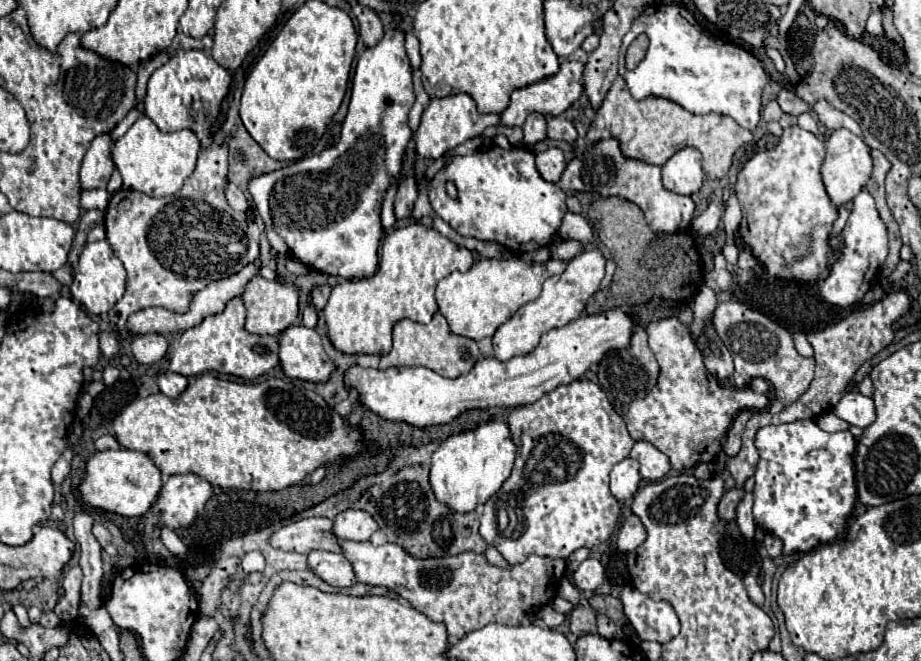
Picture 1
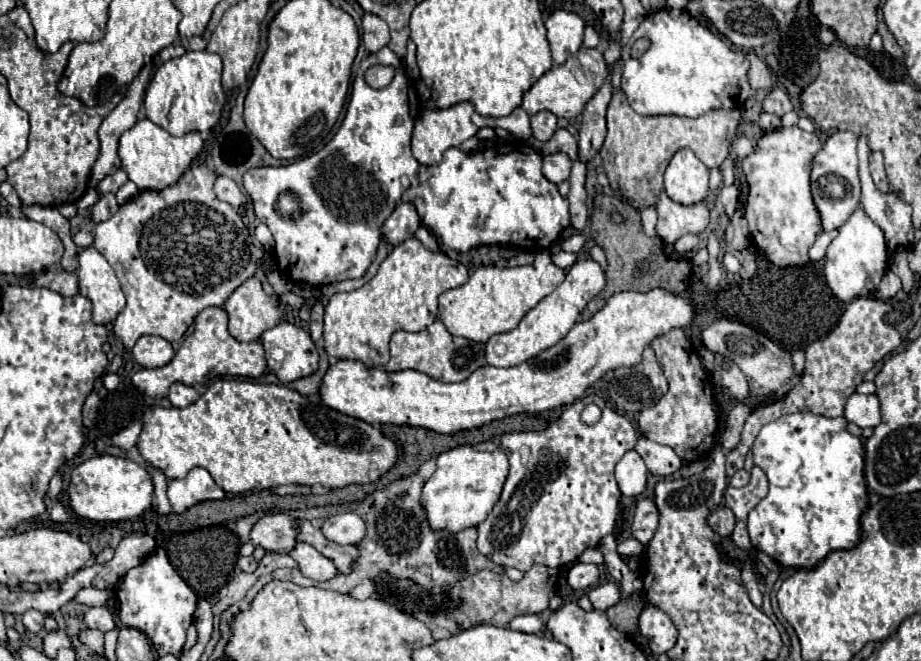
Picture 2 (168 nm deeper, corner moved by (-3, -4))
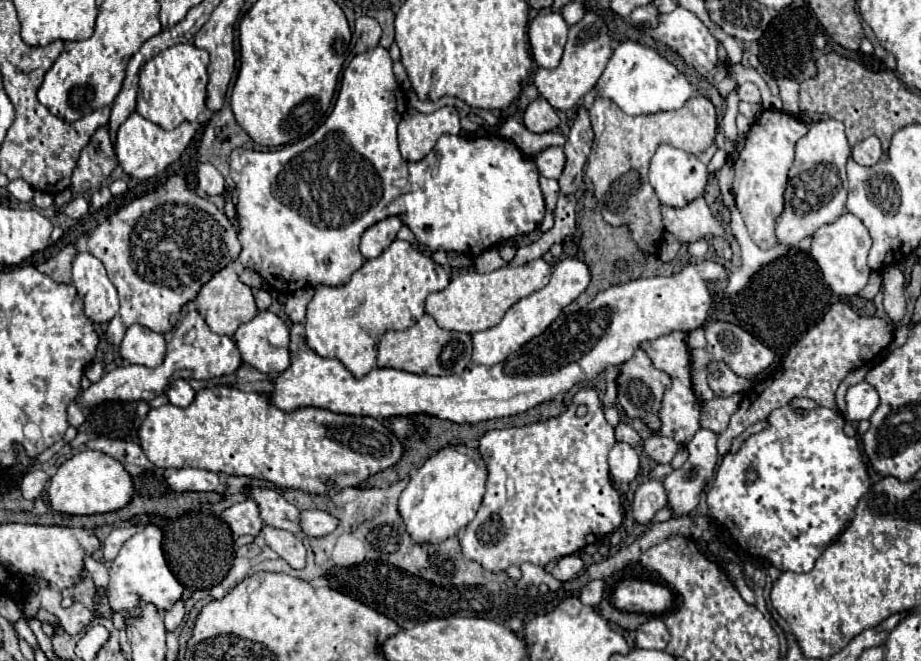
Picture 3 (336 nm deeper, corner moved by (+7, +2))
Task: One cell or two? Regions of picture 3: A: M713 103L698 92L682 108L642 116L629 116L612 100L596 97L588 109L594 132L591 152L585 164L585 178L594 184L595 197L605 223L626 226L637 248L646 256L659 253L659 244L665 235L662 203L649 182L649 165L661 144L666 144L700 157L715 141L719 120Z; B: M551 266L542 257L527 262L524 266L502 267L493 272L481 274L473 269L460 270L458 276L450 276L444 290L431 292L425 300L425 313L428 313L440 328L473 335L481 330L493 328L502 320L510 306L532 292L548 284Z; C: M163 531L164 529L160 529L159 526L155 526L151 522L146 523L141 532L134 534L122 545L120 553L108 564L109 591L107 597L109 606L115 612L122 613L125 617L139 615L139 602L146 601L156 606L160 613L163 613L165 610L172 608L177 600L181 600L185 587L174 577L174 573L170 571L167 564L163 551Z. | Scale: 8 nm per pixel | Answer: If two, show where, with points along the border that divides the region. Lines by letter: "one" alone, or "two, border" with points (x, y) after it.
A: one
B: one
C: one

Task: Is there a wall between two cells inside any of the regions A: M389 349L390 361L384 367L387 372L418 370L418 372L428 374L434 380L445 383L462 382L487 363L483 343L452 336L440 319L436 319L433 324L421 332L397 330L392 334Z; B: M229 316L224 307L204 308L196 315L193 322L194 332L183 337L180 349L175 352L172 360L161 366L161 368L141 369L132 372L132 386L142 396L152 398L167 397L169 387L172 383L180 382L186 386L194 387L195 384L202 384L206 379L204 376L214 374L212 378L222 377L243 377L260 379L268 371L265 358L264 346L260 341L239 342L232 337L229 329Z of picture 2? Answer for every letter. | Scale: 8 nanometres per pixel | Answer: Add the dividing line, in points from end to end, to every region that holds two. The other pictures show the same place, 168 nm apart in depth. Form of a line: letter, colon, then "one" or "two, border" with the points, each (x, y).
A: one
B: one

